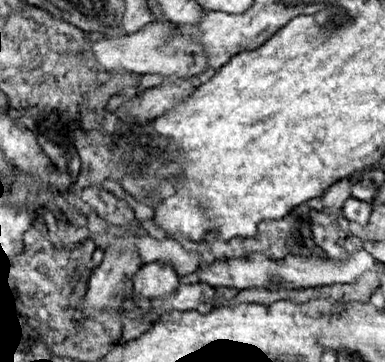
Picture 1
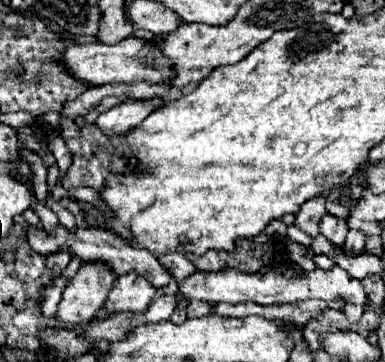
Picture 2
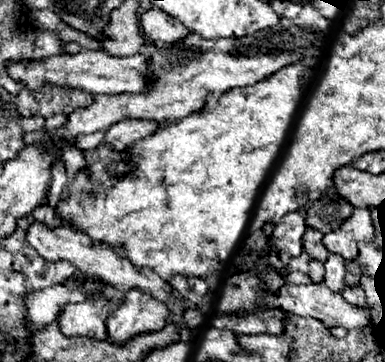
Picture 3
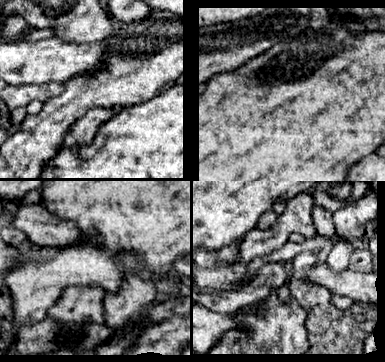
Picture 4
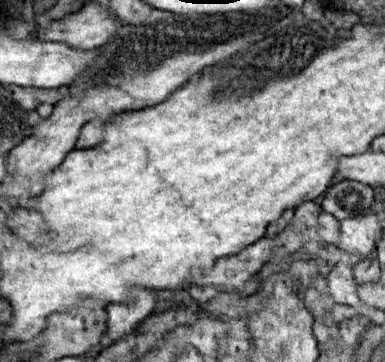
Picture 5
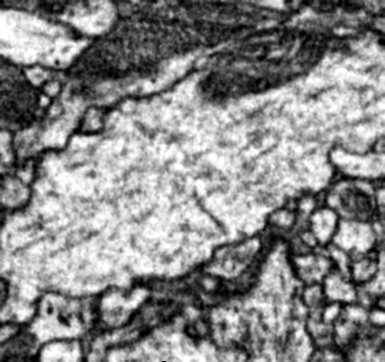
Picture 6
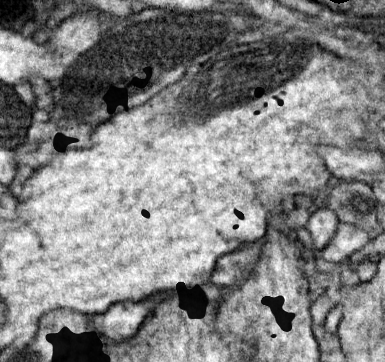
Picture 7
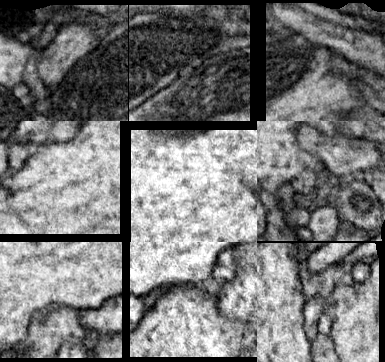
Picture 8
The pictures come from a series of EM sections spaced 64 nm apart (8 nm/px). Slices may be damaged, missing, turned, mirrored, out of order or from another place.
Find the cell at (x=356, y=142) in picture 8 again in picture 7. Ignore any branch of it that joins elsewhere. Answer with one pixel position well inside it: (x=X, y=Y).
(x=346, y=164)

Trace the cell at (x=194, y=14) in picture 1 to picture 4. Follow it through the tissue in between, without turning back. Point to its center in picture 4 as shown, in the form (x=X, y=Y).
(x=124, y=8)

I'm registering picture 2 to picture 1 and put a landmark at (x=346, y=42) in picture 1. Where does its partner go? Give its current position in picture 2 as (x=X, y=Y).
(x=328, y=58)

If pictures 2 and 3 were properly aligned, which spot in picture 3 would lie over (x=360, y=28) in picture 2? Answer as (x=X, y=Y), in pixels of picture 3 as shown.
(x=348, y=42)

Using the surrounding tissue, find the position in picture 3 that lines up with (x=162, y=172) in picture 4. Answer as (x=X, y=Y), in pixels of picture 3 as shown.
(x=184, y=192)

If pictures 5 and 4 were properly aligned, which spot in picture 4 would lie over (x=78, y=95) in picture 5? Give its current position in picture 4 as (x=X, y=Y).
(x=68, y=92)

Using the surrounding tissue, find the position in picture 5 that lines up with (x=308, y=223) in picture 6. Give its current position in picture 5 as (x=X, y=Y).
(x=307, y=227)

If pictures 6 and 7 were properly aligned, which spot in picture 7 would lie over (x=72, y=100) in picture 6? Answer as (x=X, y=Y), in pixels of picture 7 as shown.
(x=65, y=117)

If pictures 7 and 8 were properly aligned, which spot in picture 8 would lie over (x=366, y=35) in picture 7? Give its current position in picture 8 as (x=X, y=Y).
(x=375, y=38)

